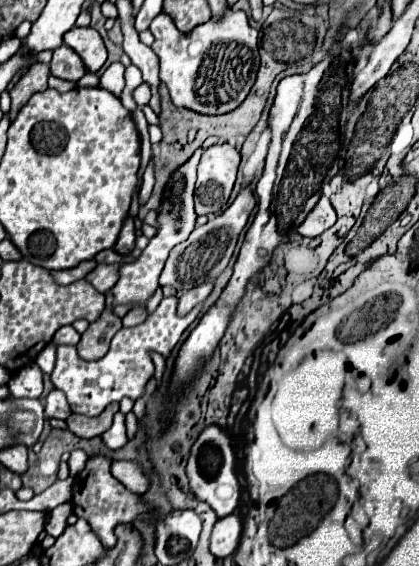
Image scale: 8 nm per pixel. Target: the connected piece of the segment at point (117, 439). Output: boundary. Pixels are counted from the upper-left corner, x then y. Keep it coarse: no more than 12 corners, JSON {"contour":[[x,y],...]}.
{"contour":[[114,414],[114,424],[102,434],[108,448],[122,448],[128,440],[124,414]]}

